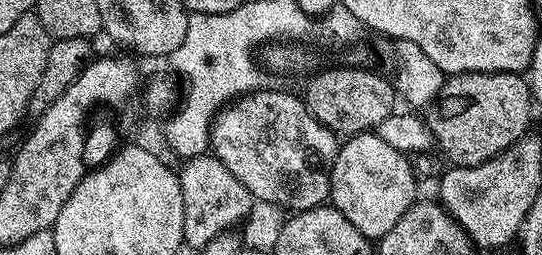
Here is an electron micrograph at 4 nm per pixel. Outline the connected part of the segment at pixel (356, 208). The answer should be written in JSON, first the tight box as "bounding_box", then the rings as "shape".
{"bounding_box":[329,132,418,239],"shape":[[[375,132],[346,137],[337,147],[329,177],[331,205],[343,212],[365,238],[381,239],[399,224],[399,216],[403,216],[418,197],[417,178],[409,162],[412,161],[405,154],[391,148]]]}

